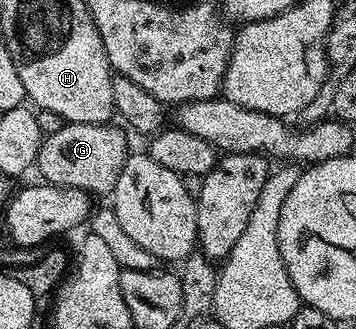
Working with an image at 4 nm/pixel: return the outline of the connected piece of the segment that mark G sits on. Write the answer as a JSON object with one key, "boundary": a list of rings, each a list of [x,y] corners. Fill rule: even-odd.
{"boundary":[[[70,124],[47,133],[38,150],[35,171],[41,172],[43,179],[60,188],[77,188],[93,197],[107,197],[122,174],[122,166],[130,155],[128,140],[124,137],[125,129],[112,128],[107,124]],[[124,131],[124,132],[123,132]],[[96,195],[96,196],[95,196]]]}

